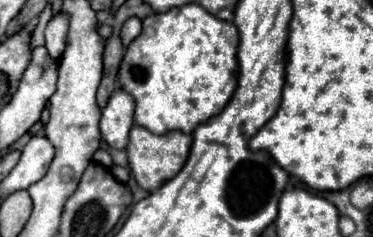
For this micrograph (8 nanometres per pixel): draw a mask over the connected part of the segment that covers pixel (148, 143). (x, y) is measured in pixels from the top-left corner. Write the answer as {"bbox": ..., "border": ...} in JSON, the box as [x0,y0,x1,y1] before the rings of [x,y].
{"bbox":[127,126,191,192],"border":[[[133,126],[129,132],[129,144],[127,144],[129,166],[131,166],[131,172],[135,174],[137,184],[149,192],[157,190],[163,182],[171,180],[183,168],[189,156],[189,150],[191,150],[191,136],[185,132],[169,132],[169,134],[157,136],[143,126]]]}

